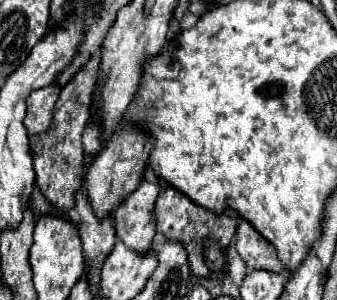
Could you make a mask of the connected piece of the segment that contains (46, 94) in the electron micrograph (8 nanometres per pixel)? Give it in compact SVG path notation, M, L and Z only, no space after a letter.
M57 83L53 87L45 87L45 89L37 89L27 97L27 113L23 119L23 125L27 129L29 135L39 135L45 133L49 129L51 117L53 117L53 105L57 101L61 87L57 87Z

